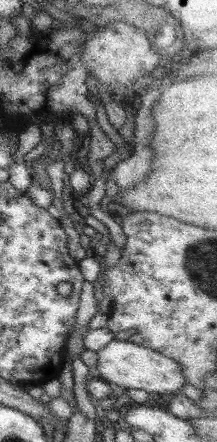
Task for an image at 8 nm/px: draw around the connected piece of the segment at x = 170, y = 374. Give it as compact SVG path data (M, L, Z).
M113 339L96 351L96 369L98 378L103 382L116 384L124 389L135 388L135 390L144 390L147 393L157 395L167 393L177 396L182 384L187 383L176 362L173 362L170 358L165 358L162 354L150 348L127 340Z

